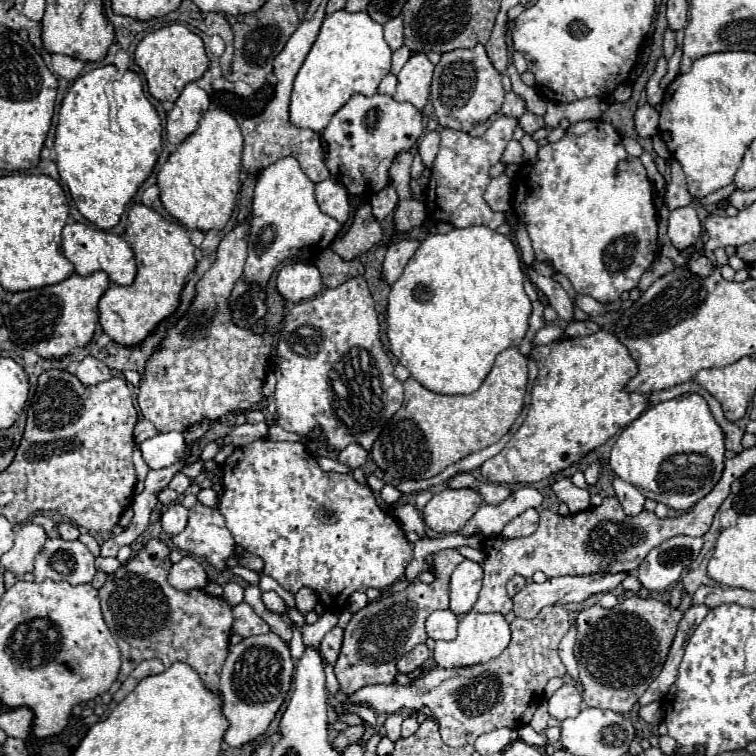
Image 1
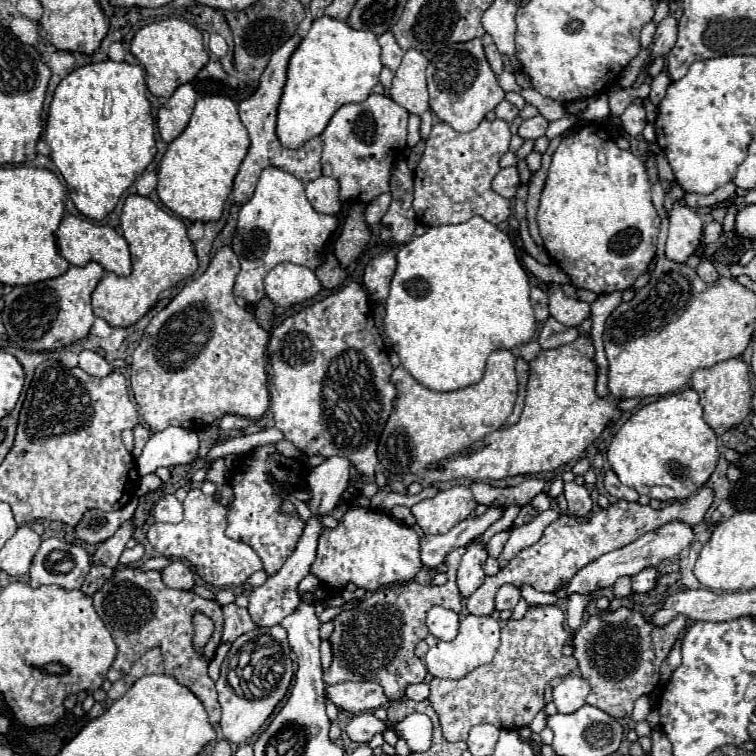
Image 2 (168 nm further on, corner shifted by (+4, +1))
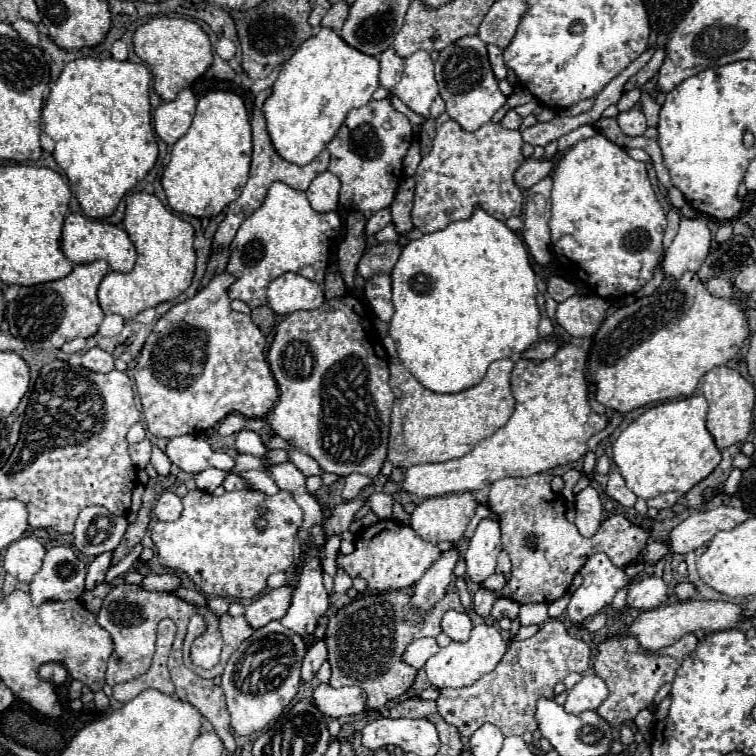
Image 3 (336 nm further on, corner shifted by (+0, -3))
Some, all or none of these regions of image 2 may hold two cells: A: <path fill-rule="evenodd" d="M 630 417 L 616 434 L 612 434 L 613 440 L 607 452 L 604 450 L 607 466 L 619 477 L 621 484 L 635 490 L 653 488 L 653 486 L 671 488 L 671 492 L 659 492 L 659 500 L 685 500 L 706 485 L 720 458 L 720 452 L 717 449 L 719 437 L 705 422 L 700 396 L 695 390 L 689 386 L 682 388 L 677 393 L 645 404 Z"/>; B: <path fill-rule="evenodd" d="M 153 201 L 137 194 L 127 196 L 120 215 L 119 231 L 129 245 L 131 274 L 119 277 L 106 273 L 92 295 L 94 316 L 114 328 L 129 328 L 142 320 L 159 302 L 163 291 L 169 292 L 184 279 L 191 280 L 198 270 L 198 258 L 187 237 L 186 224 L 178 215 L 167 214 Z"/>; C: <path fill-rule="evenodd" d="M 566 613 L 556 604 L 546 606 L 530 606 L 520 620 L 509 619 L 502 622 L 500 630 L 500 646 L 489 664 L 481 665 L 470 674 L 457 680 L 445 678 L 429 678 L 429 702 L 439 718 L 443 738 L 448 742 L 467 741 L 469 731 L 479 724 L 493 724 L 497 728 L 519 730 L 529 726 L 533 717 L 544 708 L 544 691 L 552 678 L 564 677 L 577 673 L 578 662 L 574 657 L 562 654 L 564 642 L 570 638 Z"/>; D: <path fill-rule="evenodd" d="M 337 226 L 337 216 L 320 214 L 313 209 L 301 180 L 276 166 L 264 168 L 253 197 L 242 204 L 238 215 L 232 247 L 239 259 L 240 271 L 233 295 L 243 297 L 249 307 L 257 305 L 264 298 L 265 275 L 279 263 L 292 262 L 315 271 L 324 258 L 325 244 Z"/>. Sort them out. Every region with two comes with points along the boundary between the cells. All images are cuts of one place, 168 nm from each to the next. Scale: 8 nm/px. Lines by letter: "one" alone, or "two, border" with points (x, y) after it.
A: one
B: one
C: one
D: one

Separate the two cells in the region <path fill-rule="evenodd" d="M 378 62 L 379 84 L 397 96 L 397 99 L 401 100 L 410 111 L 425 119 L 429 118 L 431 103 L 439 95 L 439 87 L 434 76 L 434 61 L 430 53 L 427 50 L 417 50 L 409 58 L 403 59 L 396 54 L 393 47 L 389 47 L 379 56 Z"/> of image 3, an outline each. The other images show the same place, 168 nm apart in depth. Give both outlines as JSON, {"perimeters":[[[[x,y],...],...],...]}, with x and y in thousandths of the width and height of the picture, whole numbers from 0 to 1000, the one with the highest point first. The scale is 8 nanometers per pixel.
{"perimeters":[[[[520,62],[509,66],[501,74],[503,85],[501,111],[512,120],[519,120],[520,115],[530,106],[534,91],[534,78],[526,74]]],[[[552,66],[534,78],[530,106],[517,124],[553,153],[569,155],[570,136],[581,126],[581,115],[574,101],[574,81],[565,66]]]]}

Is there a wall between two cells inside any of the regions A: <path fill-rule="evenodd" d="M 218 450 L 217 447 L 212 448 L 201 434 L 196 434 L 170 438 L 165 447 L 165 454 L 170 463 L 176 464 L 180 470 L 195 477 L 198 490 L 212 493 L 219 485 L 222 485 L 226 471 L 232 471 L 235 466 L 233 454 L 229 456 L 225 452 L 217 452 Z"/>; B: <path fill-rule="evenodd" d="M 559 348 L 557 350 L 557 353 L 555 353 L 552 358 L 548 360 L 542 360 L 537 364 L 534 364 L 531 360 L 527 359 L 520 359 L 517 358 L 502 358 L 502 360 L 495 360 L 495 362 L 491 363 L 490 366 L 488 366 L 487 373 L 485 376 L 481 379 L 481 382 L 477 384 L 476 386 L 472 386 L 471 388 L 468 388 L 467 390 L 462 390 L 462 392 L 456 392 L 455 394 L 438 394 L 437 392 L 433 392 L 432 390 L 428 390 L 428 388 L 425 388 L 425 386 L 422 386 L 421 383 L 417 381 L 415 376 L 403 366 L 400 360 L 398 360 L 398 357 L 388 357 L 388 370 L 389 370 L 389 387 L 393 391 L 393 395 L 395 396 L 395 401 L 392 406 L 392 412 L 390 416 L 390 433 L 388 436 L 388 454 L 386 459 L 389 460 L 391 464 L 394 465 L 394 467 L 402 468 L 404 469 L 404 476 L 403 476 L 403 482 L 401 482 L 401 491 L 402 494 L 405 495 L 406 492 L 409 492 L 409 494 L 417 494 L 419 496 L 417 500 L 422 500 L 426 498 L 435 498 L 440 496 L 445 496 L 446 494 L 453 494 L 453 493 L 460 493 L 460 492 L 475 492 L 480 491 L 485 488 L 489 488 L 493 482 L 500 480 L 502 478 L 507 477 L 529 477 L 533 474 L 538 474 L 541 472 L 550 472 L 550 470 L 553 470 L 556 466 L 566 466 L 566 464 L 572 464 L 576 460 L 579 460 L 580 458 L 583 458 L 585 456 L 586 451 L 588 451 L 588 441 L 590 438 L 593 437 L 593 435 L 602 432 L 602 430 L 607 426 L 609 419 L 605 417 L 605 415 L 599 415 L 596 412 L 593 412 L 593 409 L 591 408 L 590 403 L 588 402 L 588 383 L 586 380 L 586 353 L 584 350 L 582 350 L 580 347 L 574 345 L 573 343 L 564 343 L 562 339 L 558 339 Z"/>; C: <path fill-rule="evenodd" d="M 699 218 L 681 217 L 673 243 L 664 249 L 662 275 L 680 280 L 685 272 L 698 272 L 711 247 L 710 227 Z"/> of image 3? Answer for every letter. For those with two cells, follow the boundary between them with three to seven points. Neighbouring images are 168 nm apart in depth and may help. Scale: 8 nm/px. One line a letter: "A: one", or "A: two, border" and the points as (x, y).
A: two, border (225, 471), (216, 467), (209, 467), (194, 476)
B: two, border (515, 360), (509, 377), (514, 408), (503, 425), (460, 457), (419, 463), (404, 469)
C: one

